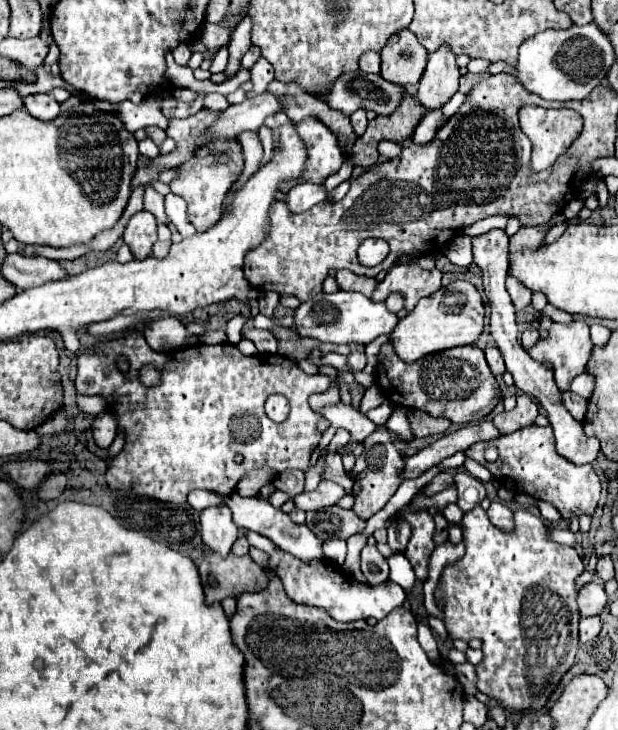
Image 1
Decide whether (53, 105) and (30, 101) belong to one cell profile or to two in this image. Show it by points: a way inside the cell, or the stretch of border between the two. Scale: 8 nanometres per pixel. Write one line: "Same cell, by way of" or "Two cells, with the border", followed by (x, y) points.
Same cell, by way of (50, 111)

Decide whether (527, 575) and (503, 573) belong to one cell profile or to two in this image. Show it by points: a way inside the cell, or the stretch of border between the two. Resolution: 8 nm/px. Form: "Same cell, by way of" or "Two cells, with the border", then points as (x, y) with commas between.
Same cell, by way of (515, 577)

